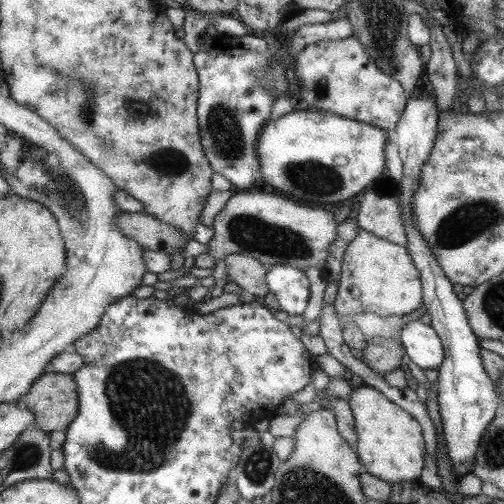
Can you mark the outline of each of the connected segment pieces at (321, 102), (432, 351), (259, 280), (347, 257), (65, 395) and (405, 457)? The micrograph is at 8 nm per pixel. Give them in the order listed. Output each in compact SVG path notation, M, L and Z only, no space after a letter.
M353 36L306 44L296 55L294 68L294 75L301 84L300 96L309 108L371 123L390 134L401 117L401 108L406 108L407 94L399 82L383 74L370 60L362 43Z
M409 320L399 328L397 339L409 359L422 370L435 370L442 364L443 346L431 326Z
M228 254L224 257L226 282L235 282L243 293L249 293L257 299L267 294L265 272L267 269L255 258L241 254Z
M357 226L355 238L343 250L333 309L337 318L369 312L380 317L409 314L422 303L421 275L406 247L393 244Z
M53 370L41 375L26 394L26 407L34 412L35 422L33 426L50 434L53 431L66 430L76 418L79 410L79 395L76 392L75 381L71 374L59 374Z
M362 385L349 395L346 409L354 419L354 430L358 442L354 450L361 460L361 469L387 483L398 483L419 478L426 453L420 424L407 411L375 390Z

